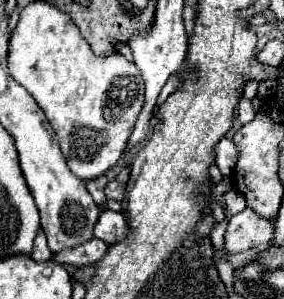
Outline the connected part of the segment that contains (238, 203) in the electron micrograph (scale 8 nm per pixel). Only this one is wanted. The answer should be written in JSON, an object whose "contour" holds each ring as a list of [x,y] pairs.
{"contour":[[[232,189],[230,192],[223,194],[222,200],[226,204],[225,214],[228,219],[246,209],[246,201],[244,201],[244,197],[236,189]]]}

